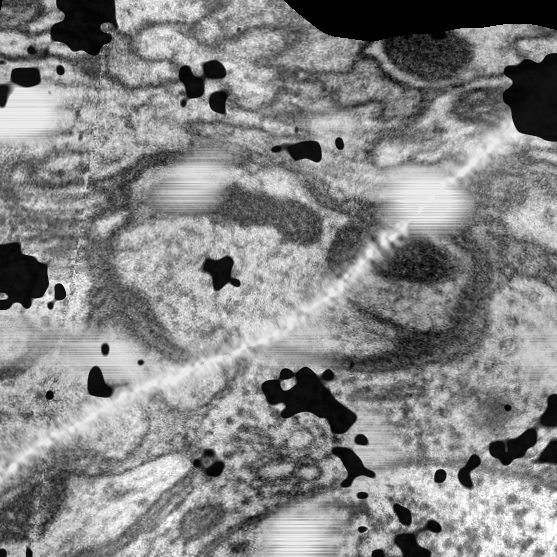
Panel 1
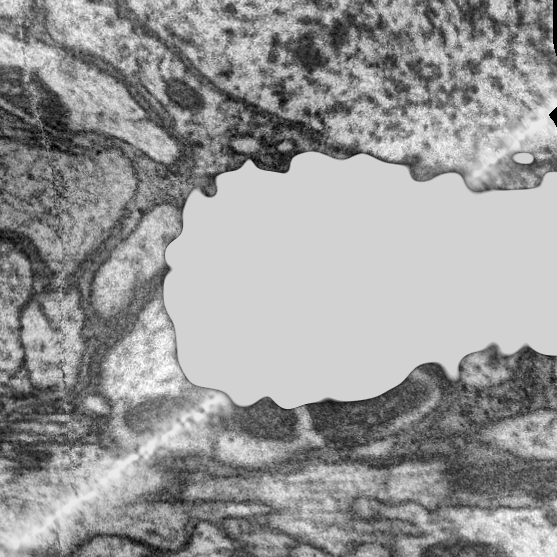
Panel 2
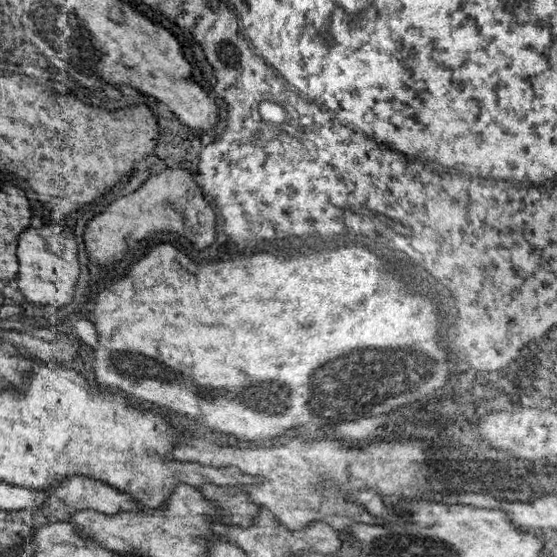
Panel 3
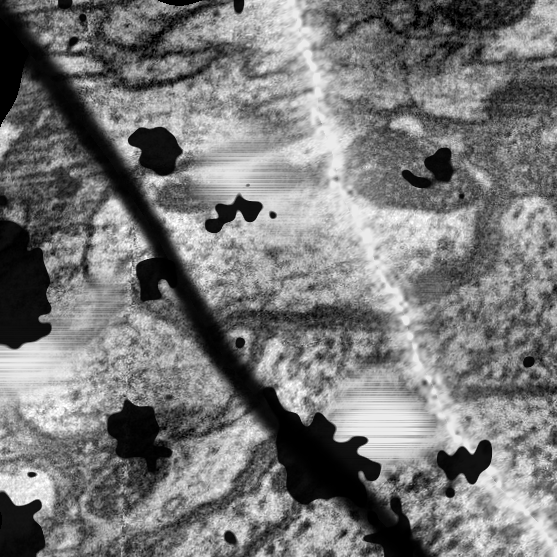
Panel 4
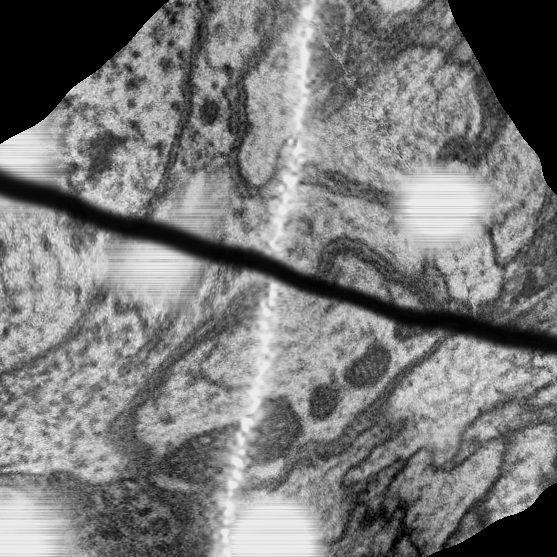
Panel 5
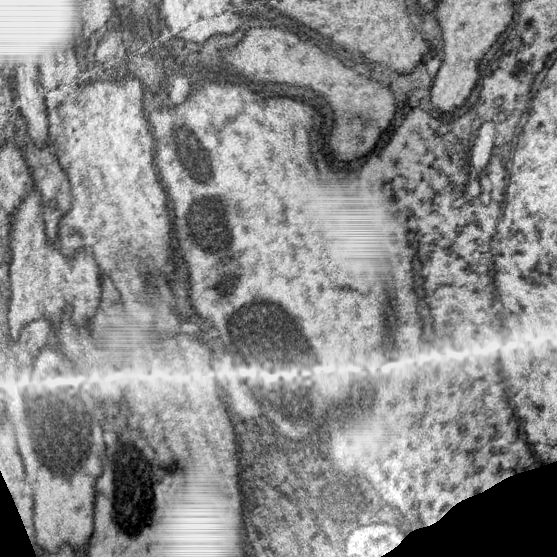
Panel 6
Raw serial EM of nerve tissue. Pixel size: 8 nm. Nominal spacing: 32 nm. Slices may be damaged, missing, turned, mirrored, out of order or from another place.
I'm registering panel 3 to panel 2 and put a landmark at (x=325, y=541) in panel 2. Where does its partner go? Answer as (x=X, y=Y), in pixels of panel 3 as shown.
(x=279, y=512)

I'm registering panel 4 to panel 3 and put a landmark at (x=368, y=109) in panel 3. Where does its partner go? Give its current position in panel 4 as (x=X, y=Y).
(x=389, y=477)

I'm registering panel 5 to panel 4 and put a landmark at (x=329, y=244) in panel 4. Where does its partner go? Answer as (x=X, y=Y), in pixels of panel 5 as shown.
(x=287, y=342)

